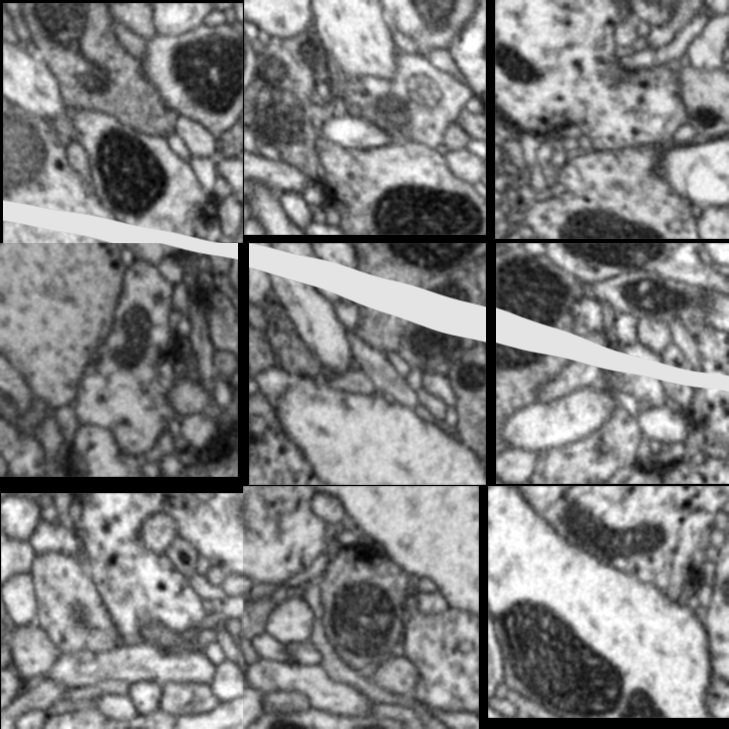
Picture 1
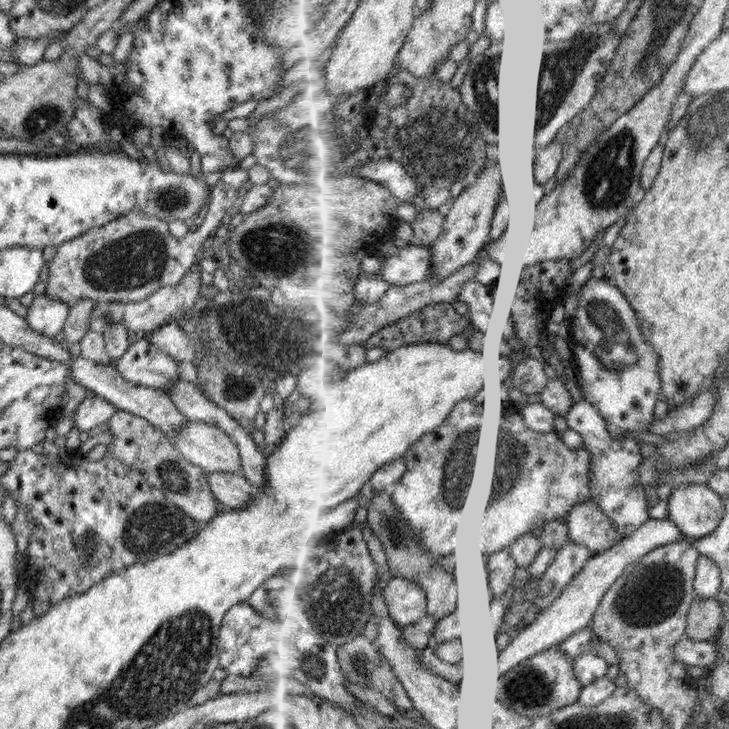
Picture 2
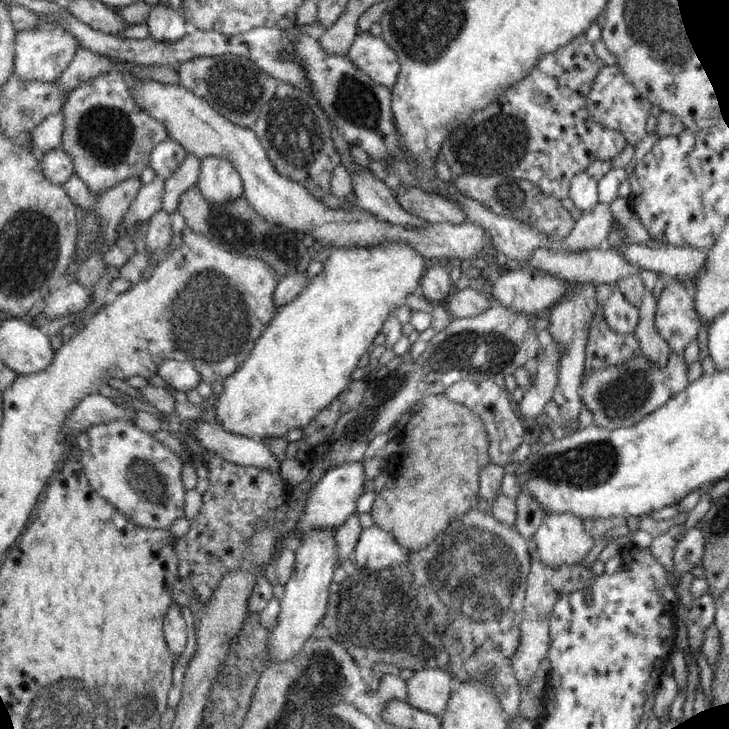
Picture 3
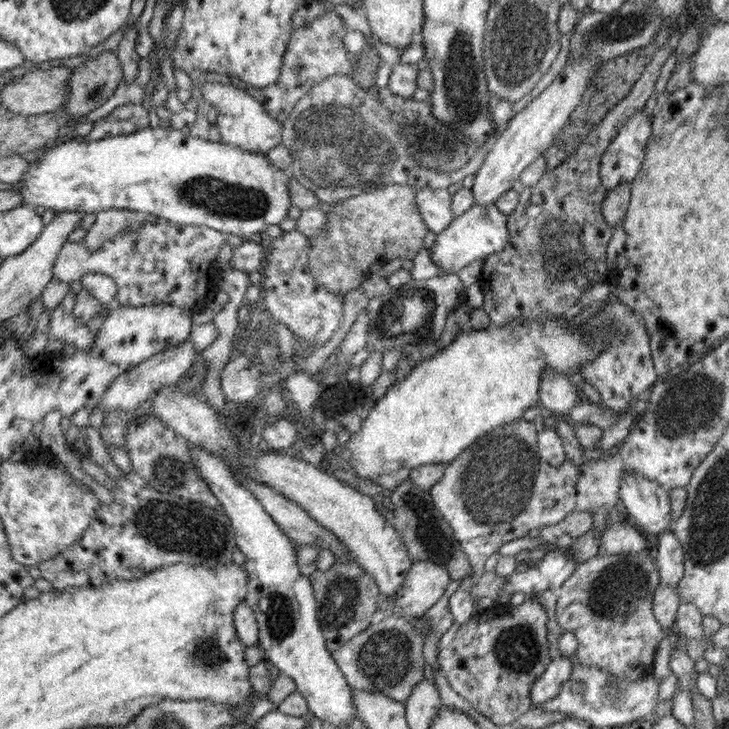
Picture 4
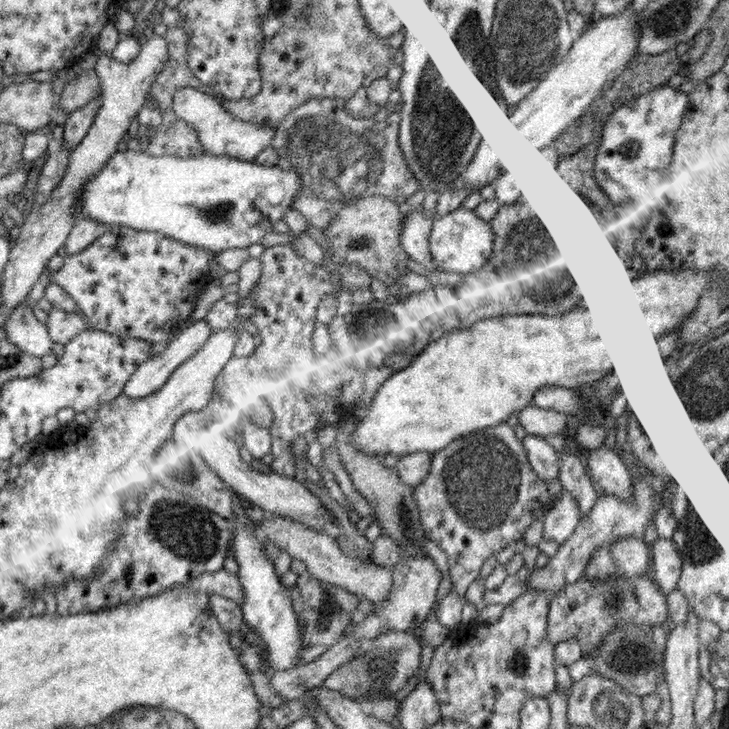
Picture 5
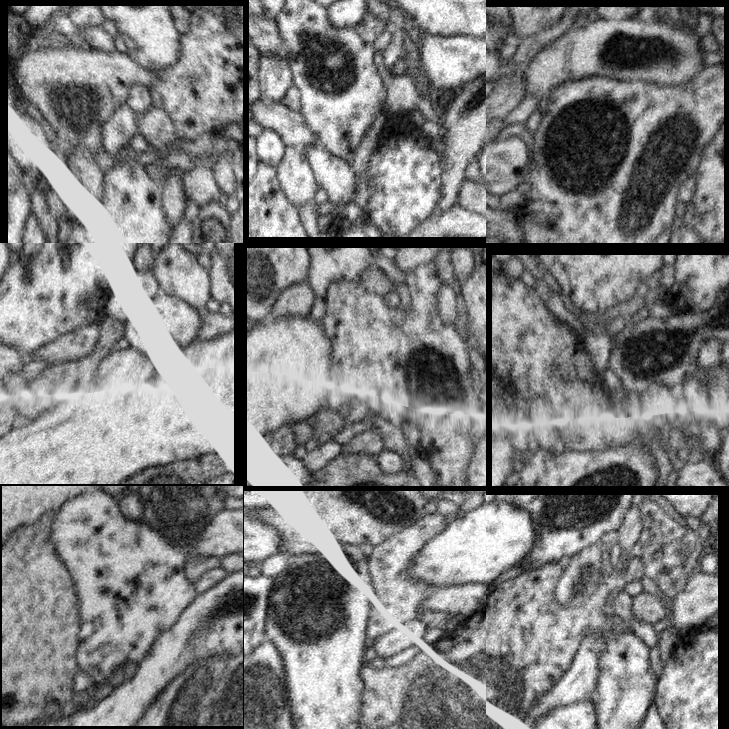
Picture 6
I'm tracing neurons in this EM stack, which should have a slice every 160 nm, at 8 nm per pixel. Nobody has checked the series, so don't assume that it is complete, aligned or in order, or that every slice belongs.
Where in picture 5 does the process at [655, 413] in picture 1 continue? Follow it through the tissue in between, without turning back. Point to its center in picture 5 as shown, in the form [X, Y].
[153, 374]

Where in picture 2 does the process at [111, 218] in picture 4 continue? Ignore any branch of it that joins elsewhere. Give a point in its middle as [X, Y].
[78, 323]

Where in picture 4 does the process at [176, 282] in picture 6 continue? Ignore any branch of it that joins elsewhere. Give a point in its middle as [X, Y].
[550, 448]

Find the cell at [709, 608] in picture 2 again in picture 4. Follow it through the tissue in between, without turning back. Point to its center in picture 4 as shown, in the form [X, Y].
[666, 600]

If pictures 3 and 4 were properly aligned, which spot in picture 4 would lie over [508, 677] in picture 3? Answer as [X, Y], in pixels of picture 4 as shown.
[340, 47]

